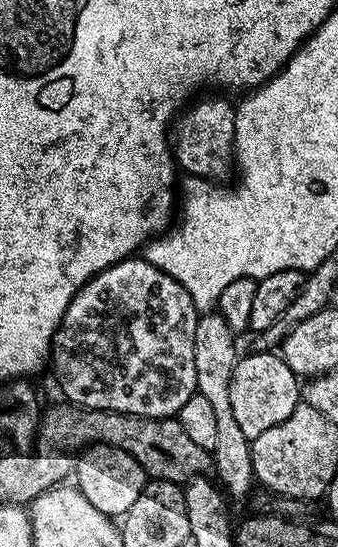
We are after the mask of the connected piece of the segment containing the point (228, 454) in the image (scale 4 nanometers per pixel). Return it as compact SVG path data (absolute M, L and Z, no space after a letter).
M207 312L197 324L197 336L193 340L193 361L197 368L197 392L209 400L217 419L217 444L213 451L213 470L219 473L217 482L225 491L228 499L243 498L250 492L255 482L253 460L251 459L251 439L241 432L237 420L233 417L233 408L229 404L229 384L233 380L233 368L239 361L240 351L235 351L236 335L225 324L218 312Z

